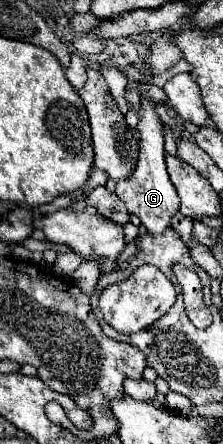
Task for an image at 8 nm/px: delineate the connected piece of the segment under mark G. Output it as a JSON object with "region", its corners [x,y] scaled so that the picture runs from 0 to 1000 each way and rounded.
{"region":[[[628,212],[628,270],[619,270],[619,297],[628,297],[628,320],[619,320],[619,360],[601,387],[520,414],[520,437],[547,446],[583,482],[610,482],[637,500],[637,509],[673,527],[717,527],[762,514],[771,486],[807,468],[807,446],[780,428],[780,414],[753,401],[744,369],[735,369],[735,302],[726,302],[726,275],[700,257],[691,225],[664,216]]]}

